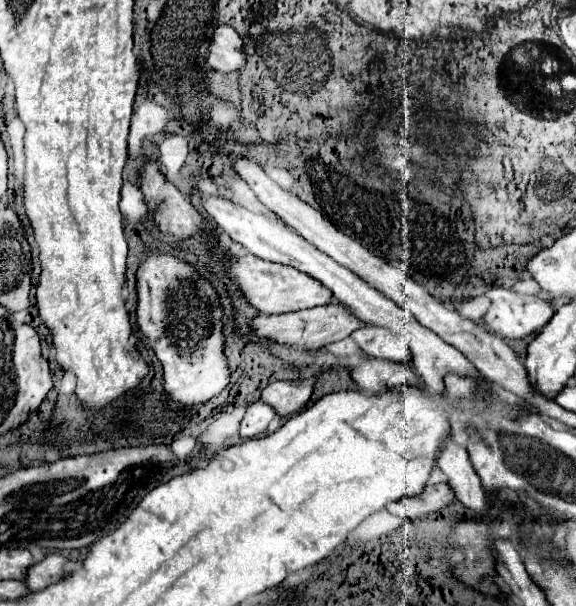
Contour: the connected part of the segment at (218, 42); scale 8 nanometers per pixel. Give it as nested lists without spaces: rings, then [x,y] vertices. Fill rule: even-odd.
[[[216,28],[212,32],[212,42],[206,54],[206,64],[224,74],[242,68],[246,54],[242,52],[240,36],[230,28]]]

